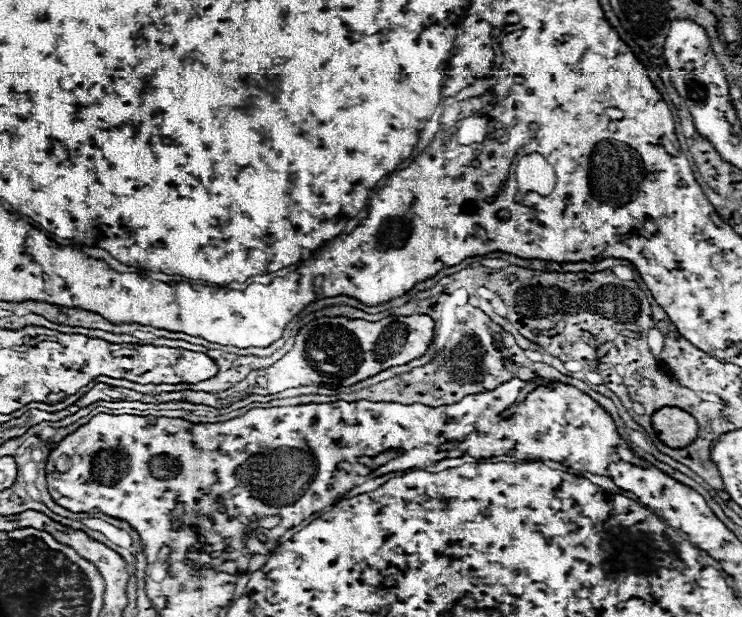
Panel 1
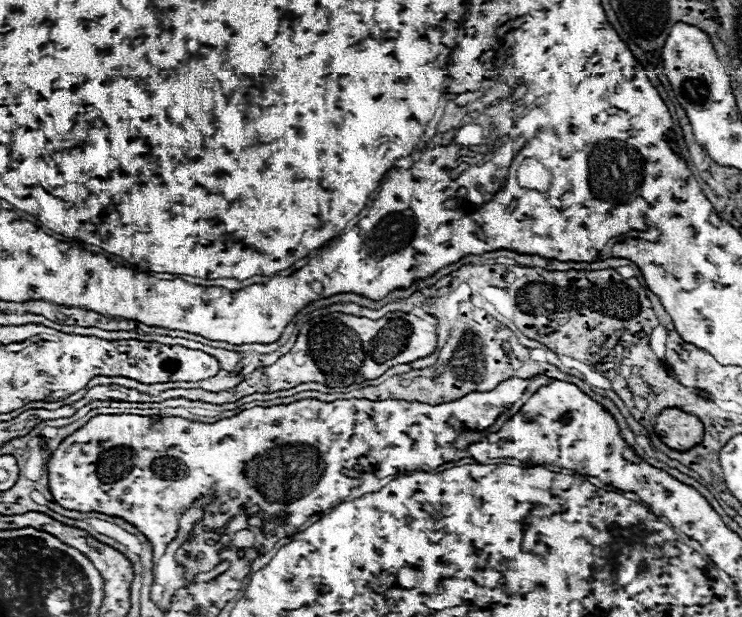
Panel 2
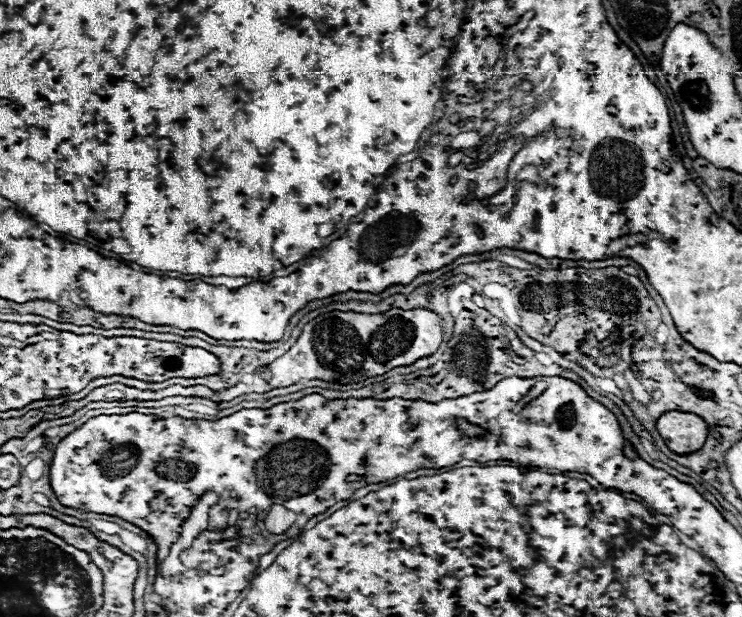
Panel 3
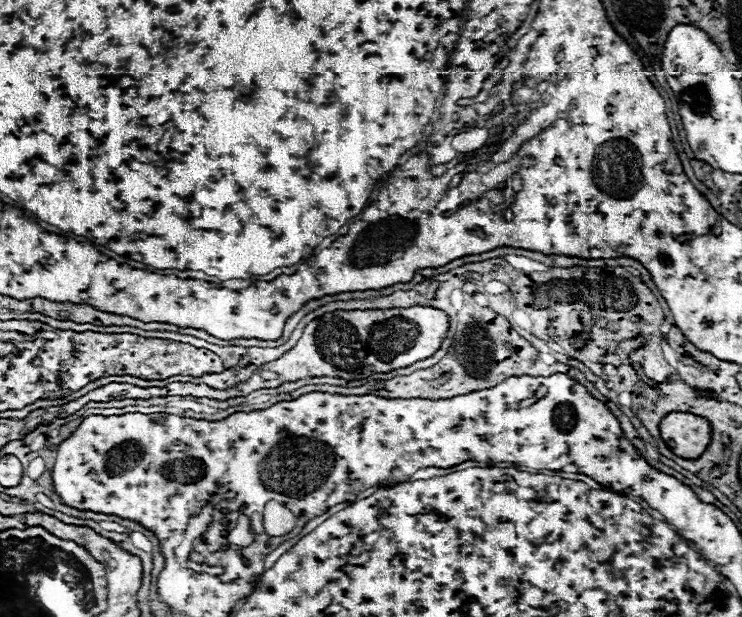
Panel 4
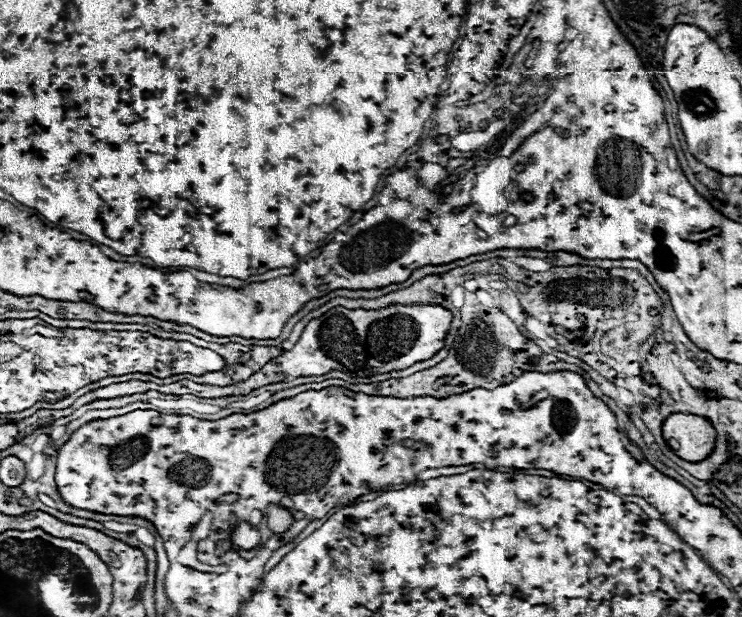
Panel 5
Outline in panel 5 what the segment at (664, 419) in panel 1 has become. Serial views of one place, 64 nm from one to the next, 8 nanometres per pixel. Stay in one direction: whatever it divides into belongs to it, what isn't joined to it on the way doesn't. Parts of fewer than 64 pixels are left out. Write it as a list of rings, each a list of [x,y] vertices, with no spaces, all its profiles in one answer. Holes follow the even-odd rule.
[[[682,412],[670,414],[662,426],[662,434],[682,460],[700,462],[714,452],[716,430],[704,416]]]

